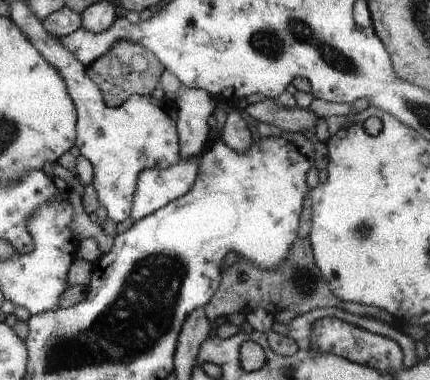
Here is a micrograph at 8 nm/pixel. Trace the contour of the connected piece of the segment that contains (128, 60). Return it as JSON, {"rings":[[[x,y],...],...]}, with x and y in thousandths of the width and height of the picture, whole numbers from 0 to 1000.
{"rings":[[[277,105],[235,153],[200,174],[198,189],[235,237],[244,274],[274,282],[305,250],[353,253],[353,242],[372,224],[370,208],[384,182],[347,132],[333,126],[333,116]]]}

